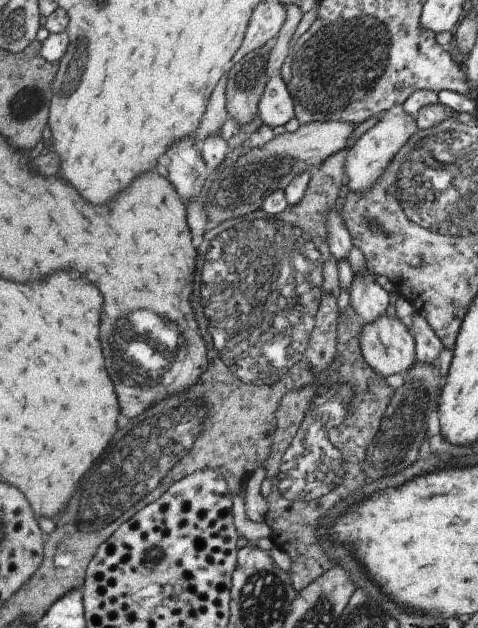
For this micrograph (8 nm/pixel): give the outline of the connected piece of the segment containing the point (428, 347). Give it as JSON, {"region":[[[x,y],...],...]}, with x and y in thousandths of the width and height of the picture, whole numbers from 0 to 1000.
{"region":[[[864,498],[856,505],[856,511],[860,511],[864,533],[872,540],[872,572],[877,572],[877,578],[914,578],[914,568],[927,556],[927,546],[910,533],[906,521],[877,498]]]}

